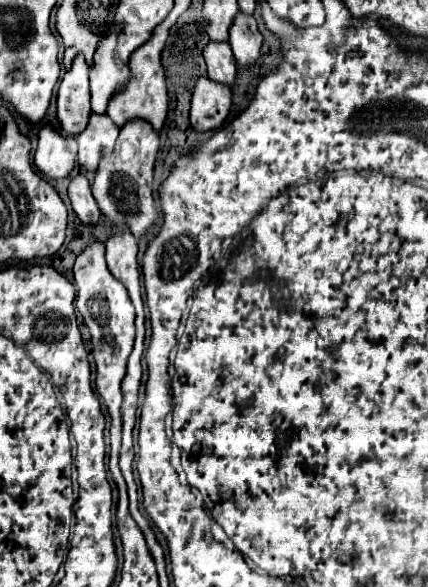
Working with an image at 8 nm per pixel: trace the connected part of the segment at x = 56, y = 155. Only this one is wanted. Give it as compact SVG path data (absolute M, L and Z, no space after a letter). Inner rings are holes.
M44 124L38 134L38 148L34 154L34 164L50 180L64 178L72 172L76 162L78 146L74 138L66 138L52 124Z

